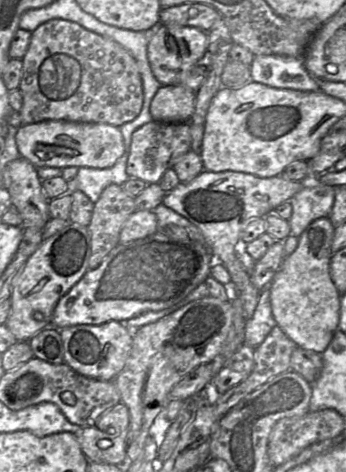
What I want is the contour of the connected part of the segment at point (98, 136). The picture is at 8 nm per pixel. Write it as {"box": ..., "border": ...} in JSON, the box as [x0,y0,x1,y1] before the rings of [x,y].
{"box":[16,120,124,168],"border":[[[51,120],[22,125],[17,129],[16,144],[20,156],[36,168],[110,168],[124,153],[120,129],[108,124]]]}

